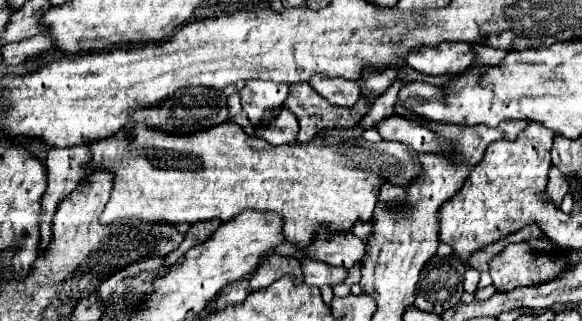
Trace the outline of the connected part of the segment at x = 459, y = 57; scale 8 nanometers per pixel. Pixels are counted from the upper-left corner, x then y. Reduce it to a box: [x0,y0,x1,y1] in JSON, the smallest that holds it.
[405,43,473,75]

